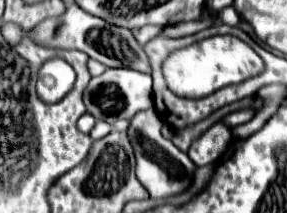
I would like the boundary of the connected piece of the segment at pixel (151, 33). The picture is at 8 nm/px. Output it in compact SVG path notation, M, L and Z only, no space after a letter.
M151 25L149 27L141 27L141 29L133 29L133 35L135 35L135 39L139 39L141 45L149 43L159 33L161 33L161 27L151 27Z

